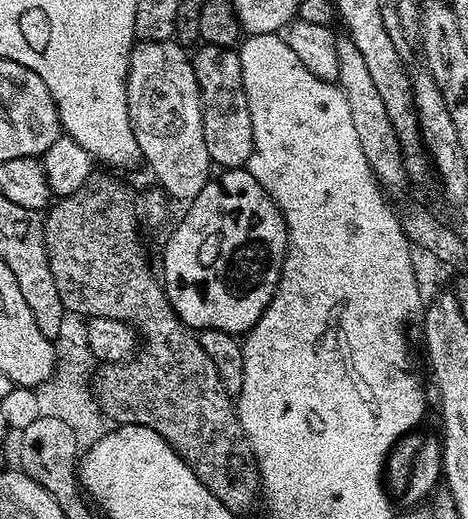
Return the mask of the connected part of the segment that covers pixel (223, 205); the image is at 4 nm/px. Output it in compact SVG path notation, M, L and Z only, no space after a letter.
M225 169L220 172L221 176L210 178L209 182L203 185L203 189L188 204L185 216L177 223L177 228L169 235L169 240L165 243L165 256L161 259L161 267L165 270L163 274L163 286L169 303L175 309L175 313L180 317L185 326L190 329L204 329L206 331L222 331L228 335L244 336L245 332L253 328L254 322L267 309L267 305L273 299L273 294L277 288L277 282L283 269L283 261L287 253L287 225L285 218L281 216L281 210L275 205L275 201L263 189L263 185L254 183L251 173L247 169Z

